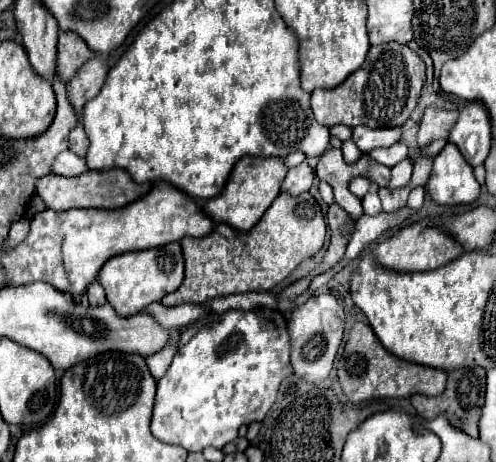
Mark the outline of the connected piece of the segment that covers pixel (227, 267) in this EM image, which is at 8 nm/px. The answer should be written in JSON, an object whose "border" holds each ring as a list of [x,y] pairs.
{"border":[[[310,193],[290,197],[278,195],[262,221],[250,233],[236,233],[224,223],[218,223],[206,237],[184,237],[182,251],[186,261],[186,277],[178,291],[166,295],[162,305],[174,307],[182,303],[204,303],[214,297],[226,297],[246,291],[272,291],[280,285],[304,259],[316,255],[326,237],[326,221]]]}

